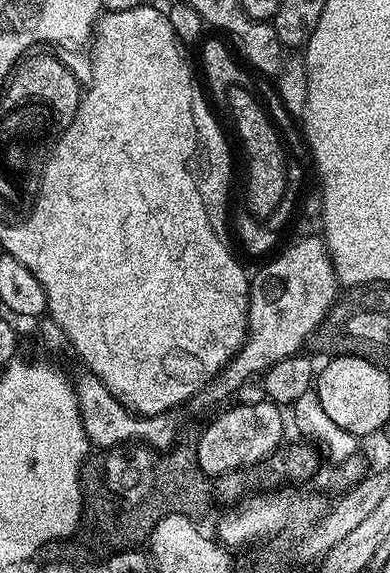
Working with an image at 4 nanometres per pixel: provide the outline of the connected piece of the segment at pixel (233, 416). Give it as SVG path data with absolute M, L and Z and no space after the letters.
M260 399L248 405L235 405L220 417L213 418L200 435L199 442L193 445L201 471L205 471L208 479L218 479L227 473L247 471L250 465L262 466L284 444L283 413L274 401Z

